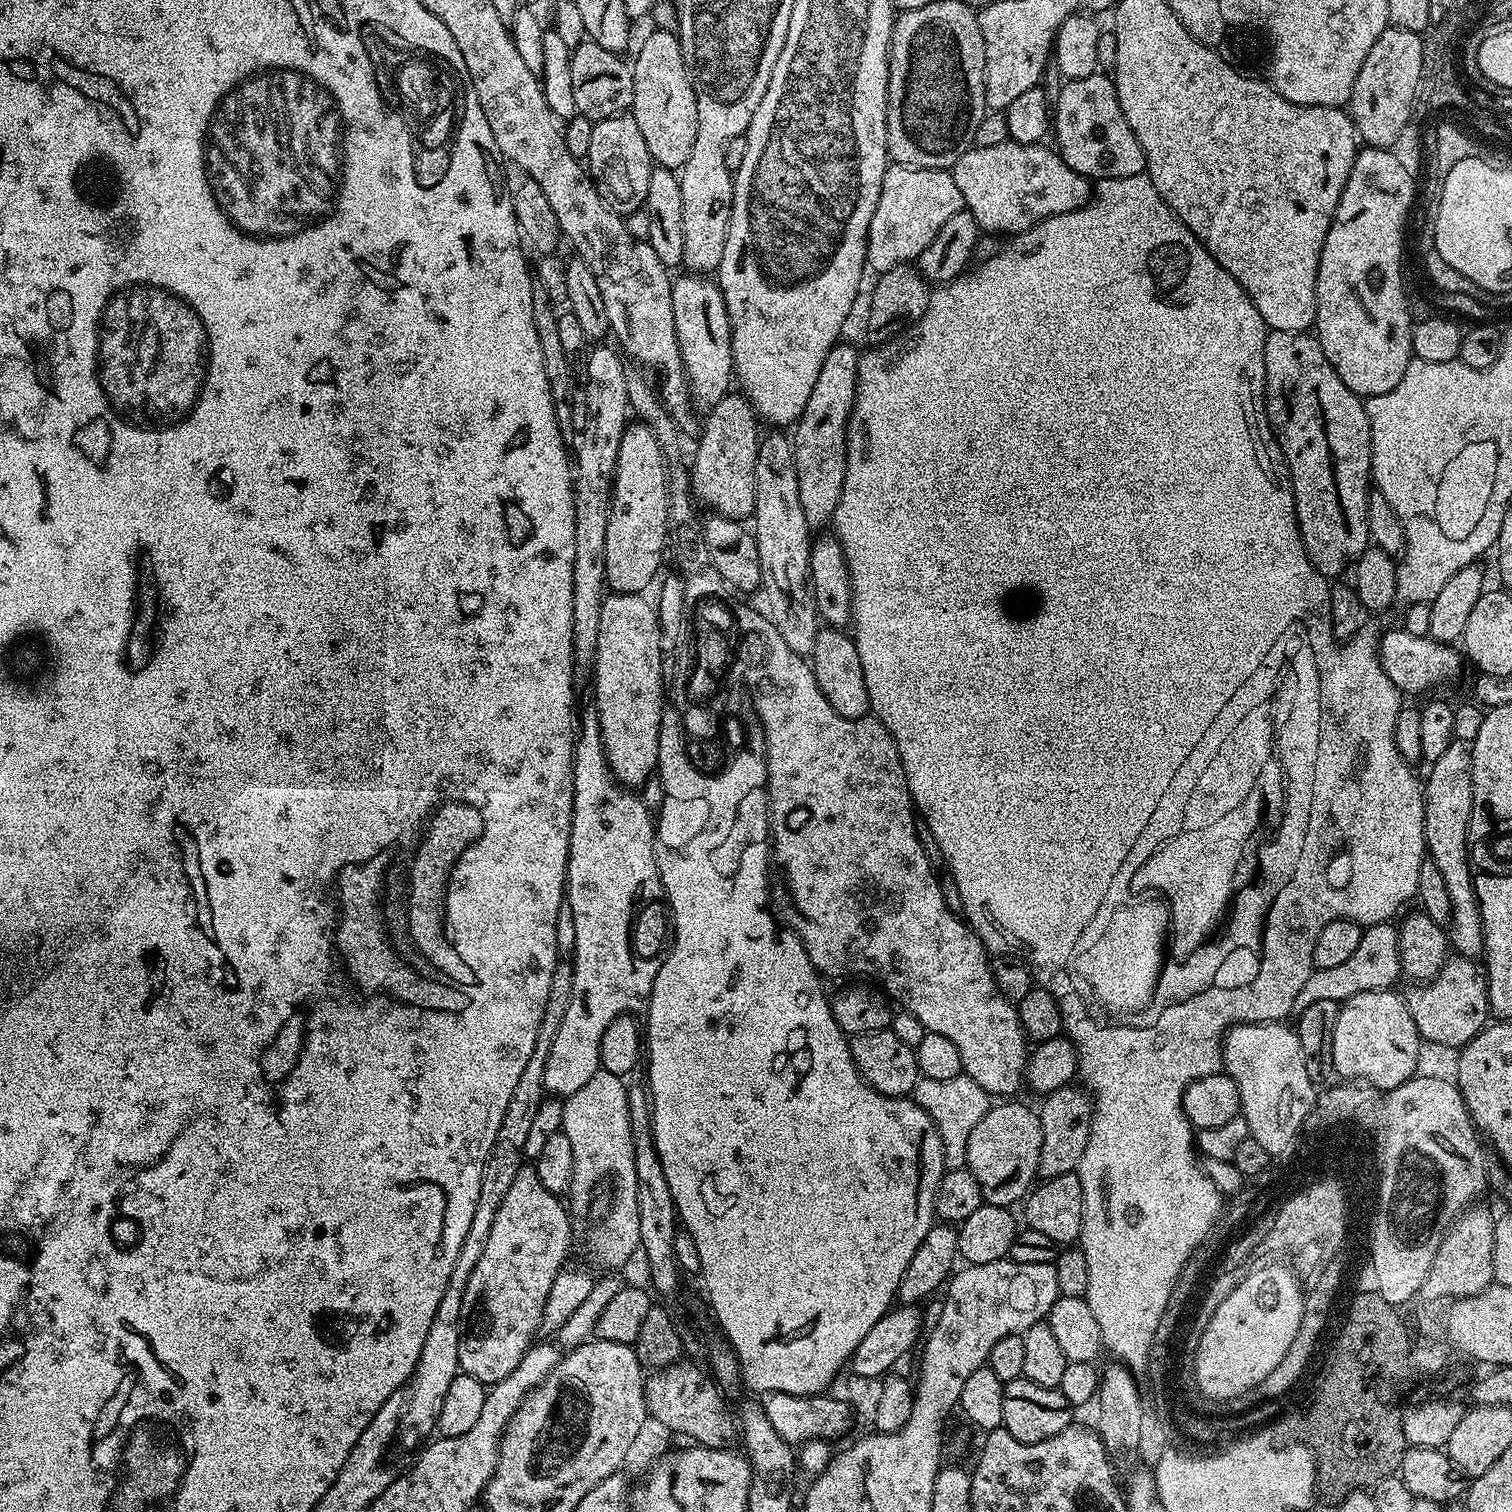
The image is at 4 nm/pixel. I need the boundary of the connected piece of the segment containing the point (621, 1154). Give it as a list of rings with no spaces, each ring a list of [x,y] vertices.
[[[599,1070],[586,1086],[567,1097],[564,1105],[562,1131],[570,1138],[574,1150],[574,1178],[570,1197],[578,1207],[584,1208],[592,1191],[603,1180],[612,1179],[612,1209],[608,1217],[592,1232],[592,1256],[606,1270],[620,1268],[640,1248],[638,1226],[638,1190],[634,1170],[634,1142],[631,1138],[628,1113],[629,1085],[621,1077]]]

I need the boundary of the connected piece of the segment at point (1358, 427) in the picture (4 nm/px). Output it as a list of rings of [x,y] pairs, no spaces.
[[[1269,331],[1264,347],[1264,411],[1288,463],[1300,542],[1308,561],[1325,578],[1343,577],[1340,575],[1344,571],[1345,575],[1355,565],[1370,544],[1367,504],[1372,474],[1372,421],[1364,409],[1364,400],[1355,396],[1346,382],[1338,378],[1315,335]]]

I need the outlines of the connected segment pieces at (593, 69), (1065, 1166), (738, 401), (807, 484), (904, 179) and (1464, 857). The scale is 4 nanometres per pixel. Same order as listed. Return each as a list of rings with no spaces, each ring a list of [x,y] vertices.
[[[585,39],[572,49],[570,82],[574,89],[577,113],[593,122],[627,113],[634,98],[634,78],[629,61],[623,55],[605,50],[598,42]]]
[[[1067,1086],[1045,1095],[1038,1104],[1042,1126],[1042,1154],[1038,1158],[1037,1177],[1040,1180],[1058,1178],[1058,1174],[1070,1174],[1079,1169],[1082,1154],[1086,1154],[1086,1142],[1090,1138],[1094,1100],[1083,1087]]]
[[[729,394],[718,402],[703,417],[702,429],[696,444],[696,457],[690,460],[692,495],[701,504],[718,516],[729,516],[732,520],[747,521],[753,515],[756,500],[755,464],[758,462],[759,446],[762,432],[756,429],[758,417],[747,396],[743,394]]]
[[[837,342],[826,354],[826,362],[822,362],[822,370],[818,374],[818,382],[814,382],[814,390],[806,401],[806,410],[802,410],[800,419],[794,425],[796,434],[791,437],[793,454],[796,456],[798,476],[798,491],[802,502],[802,510],[806,522],[812,530],[831,525],[832,515],[838,506],[838,498],[842,498],[842,482],[846,482],[846,436],[848,434],[848,419],[856,397],[856,375],[858,362],[861,358],[859,351],[855,352],[845,342]]]
[[[889,163],[886,174],[882,178],[882,194],[878,198],[878,206],[874,206],[874,218],[870,218],[868,231],[868,263],[873,273],[889,272],[900,264],[919,261],[922,250],[934,242],[934,234],[942,230],[949,218],[965,211],[964,199],[954,183],[951,171],[942,168],[911,168],[905,164]]]
[[[1453,739],[1450,746],[1437,760],[1431,761],[1428,780],[1423,781],[1424,789],[1424,842],[1427,855],[1442,870],[1442,878],[1446,882],[1446,890],[1450,890],[1450,906],[1452,922],[1450,925],[1450,944],[1461,956],[1479,957],[1484,951],[1484,931],[1482,930],[1482,914],[1480,903],[1476,900],[1476,891],[1472,881],[1470,863],[1470,845],[1468,843],[1468,827],[1472,821],[1472,803],[1474,802],[1474,786],[1472,785],[1472,745],[1463,740]]]

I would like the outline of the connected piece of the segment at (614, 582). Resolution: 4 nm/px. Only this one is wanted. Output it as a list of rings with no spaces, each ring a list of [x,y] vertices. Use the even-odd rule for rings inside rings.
[[[641,422],[629,423],[622,434],[622,446],[618,446],[618,458],[616,459],[616,475],[612,478],[612,505],[610,506],[610,514],[606,522],[606,584],[612,592],[635,592],[643,593],[644,588],[648,588],[652,584],[652,579],[656,575],[659,577],[660,563],[666,558],[666,545],[668,544],[668,526],[667,526],[667,482],[668,482],[668,466],[664,457],[663,447],[659,444],[658,438],[652,433],[651,429]]]

